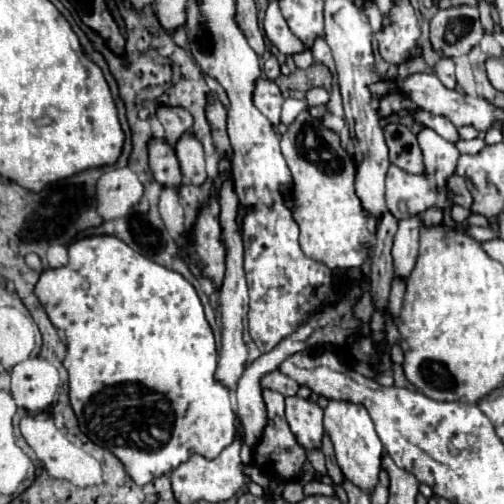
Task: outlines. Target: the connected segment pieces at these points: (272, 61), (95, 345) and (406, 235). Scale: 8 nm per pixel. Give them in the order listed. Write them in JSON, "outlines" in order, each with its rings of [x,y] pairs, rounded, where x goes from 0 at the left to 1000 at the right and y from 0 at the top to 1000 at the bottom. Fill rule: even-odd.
{"outlines":[[[[546,111],[530,115],[530,119],[526,119],[526,127],[522,127],[522,143],[526,143],[526,151],[530,151],[534,159],[546,159],[546,155],[558,147],[558,135],[554,135],[554,119],[550,119]]],[[[181,468],[181,472],[153,476],[137,488],[137,524],[133,528],[113,532],[113,536],[97,532],[81,544],[81,552],[69,567],[69,583],[81,595],[105,647],[129,655],[133,698],[125,726],[137,744],[137,794],[143,812],[149,813],[149,825],[157,833],[161,857],[192,885],[204,885],[220,901],[228,901],[244,917],[252,940],[272,960],[284,964],[284,960],[304,956],[315,944],[343,937],[355,921],[375,913],[375,905],[383,897],[399,897],[403,905],[427,909],[427,905],[435,905],[435,897],[442,889],[450,889],[462,873],[474,869],[470,841],[466,841],[466,817],[462,817],[458,794],[454,794],[454,774],[427,750],[431,683],[427,683],[423,655],[407,631],[403,603],[399,603],[387,571],[355,540],[343,540],[327,528],[315,528],[304,516],[292,516],[288,508],[280,508],[276,500],[264,500],[244,476],[236,476],[228,468]]],[[[855,413],[831,429],[792,437],[792,456],[780,484],[780,524],[784,544],[800,556],[812,552],[827,508],[831,508],[831,456],[867,448],[879,437],[879,421],[867,413]]]]}

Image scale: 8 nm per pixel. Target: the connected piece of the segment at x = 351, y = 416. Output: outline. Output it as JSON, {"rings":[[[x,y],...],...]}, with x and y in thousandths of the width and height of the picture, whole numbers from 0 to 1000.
{"rings":[[[653,794],[645,810],[645,857],[653,861],[661,885],[665,885],[665,909],[692,956],[700,956],[708,968],[720,976],[736,980],[752,956],[752,937],[756,937],[756,905],[760,905],[760,885],[756,873],[744,857],[744,845],[716,802],[696,802],[681,794]]]}

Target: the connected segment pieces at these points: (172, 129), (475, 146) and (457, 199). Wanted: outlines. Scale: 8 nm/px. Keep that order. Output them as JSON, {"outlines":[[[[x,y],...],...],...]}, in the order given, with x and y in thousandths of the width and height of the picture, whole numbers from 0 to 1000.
{"outlines":[[[[315,214],[308,230],[298,234],[304,270],[339,290],[347,290],[355,274],[383,250],[383,234],[367,214]]],[[[942,274],[942,278],[907,278],[903,290],[907,290],[907,298],[911,298],[915,306],[946,306],[946,302],[954,302],[954,298],[962,294],[962,282],[958,282],[958,274]]],[[[899,349],[899,357],[891,357],[891,373],[895,373],[895,389],[899,389],[903,405],[911,405],[919,413],[938,409],[938,389],[935,389],[935,381],[915,349]]]]}

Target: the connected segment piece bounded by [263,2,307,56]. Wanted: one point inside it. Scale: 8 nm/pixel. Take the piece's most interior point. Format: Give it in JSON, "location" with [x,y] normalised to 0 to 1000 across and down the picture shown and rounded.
{"location":[546,52]}

